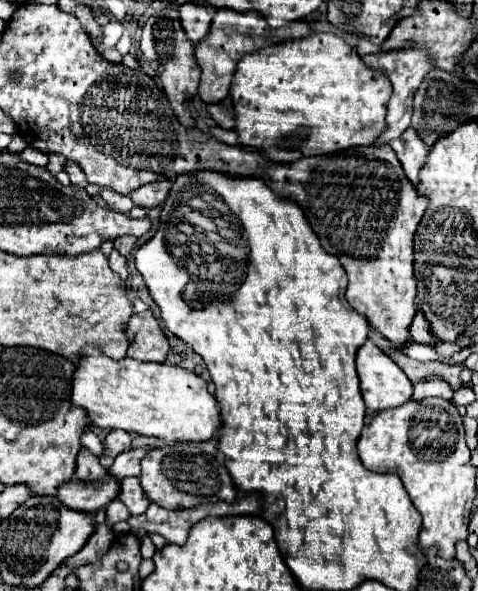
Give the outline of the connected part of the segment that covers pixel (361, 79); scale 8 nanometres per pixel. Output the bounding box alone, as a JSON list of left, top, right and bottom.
[230,34,392,162]

